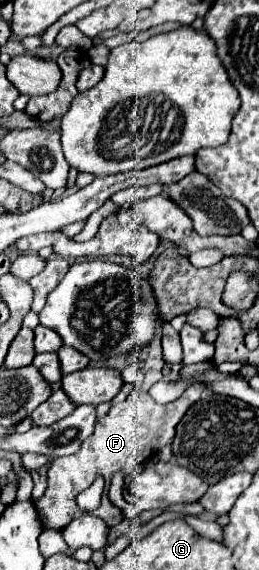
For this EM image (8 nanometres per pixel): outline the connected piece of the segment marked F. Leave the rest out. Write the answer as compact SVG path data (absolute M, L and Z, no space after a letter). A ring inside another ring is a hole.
M192 383L192 387L188 387L182 393L180 399L176 399L172 403L166 403L166 405L160 405L160 403L154 403L148 393L144 393L140 389L134 389L126 397L126 403L124 401L116 403L106 413L104 419L96 421L94 433L90 435L90 439L86 439L86 443L82 443L78 453L54 459L54 463L48 471L48 489L42 495L42 499L38 501L38 507L46 513L46 527L62 531L72 519L82 515L82 509L76 505L76 495L82 493L84 489L88 489L94 483L96 475L104 477L106 487L104 487L104 493L102 493L100 507L96 507L94 511L88 511L88 513L104 519L108 527L120 523L122 521L122 511L118 507L114 507L108 499L108 487L110 487L112 475L116 471L120 471L122 467L126 467L128 463L142 463L140 459L148 461L152 455L156 455L160 451L160 447L172 443L178 421L184 417L188 407L194 405L198 399L202 399L207 391L207 387L204 387L204 385ZM140 455L150 455L150 457L140 457Z

